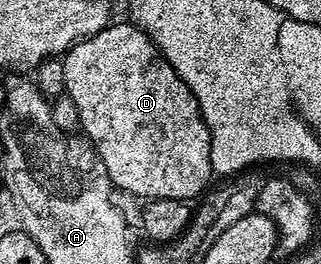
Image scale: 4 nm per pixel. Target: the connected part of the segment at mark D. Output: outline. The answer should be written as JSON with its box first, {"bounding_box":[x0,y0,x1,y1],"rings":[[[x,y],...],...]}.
{"bounding_box":[63,22,214,200],"rings":[[[118,22],[109,24],[94,36],[83,38],[63,55],[64,88],[70,100],[74,100],[74,108],[78,108],[81,131],[106,166],[113,187],[124,189],[140,200],[195,199],[205,193],[204,185],[214,178],[210,160],[212,133],[198,108],[198,100],[139,26]]]}

